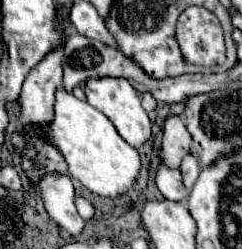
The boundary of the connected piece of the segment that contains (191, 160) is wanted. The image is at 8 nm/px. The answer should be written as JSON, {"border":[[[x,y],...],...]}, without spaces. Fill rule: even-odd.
{"border":[[[187,155],[185,159],[183,159],[183,163],[181,163],[181,175],[183,175],[183,183],[185,183],[185,187],[193,187],[193,183],[197,181],[197,177],[199,177],[199,171],[201,171],[201,165],[199,165],[199,161],[193,157],[193,155]]]}

